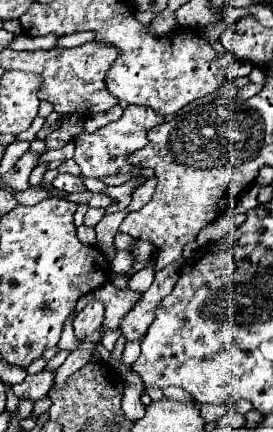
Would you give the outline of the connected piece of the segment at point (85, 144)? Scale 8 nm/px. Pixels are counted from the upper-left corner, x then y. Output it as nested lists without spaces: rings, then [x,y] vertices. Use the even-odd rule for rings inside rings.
[[[130,104],[124,114],[120,116],[120,120],[110,122],[102,128],[98,128],[96,132],[88,134],[82,132],[78,136],[74,136],[74,144],[76,144],[76,152],[74,152],[74,162],[80,166],[80,176],[82,178],[108,178],[108,176],[122,176],[122,174],[136,174],[140,168],[132,166],[128,162],[128,156],[134,154],[136,150],[144,148],[148,144],[148,130],[152,130],[154,126],[162,124],[164,116],[156,114],[152,108],[148,106],[138,106],[138,104]]]

